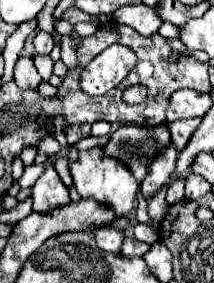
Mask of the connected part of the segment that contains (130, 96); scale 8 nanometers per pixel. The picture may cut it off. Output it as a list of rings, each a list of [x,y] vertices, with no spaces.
[[[130,85],[124,89],[124,103],[130,103],[130,105],[138,105],[146,99],[148,95],[148,89],[144,89],[144,85]]]

